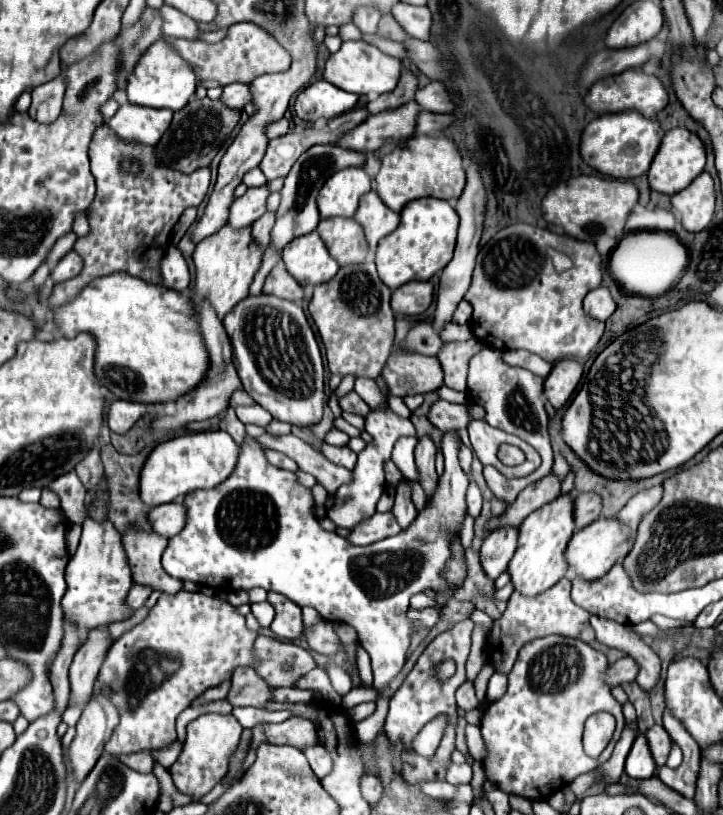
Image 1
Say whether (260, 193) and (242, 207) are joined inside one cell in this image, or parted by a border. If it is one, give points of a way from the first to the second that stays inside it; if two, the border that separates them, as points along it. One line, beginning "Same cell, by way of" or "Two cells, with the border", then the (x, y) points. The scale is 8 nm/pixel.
Same cell, by way of (253, 205)

